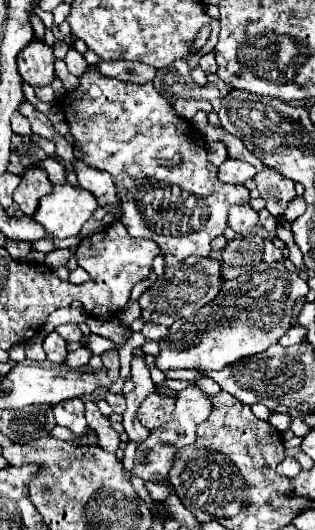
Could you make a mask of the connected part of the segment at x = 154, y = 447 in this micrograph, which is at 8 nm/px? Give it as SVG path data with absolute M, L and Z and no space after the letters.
M189 385L187 389L183 389L179 393L179 399L177 399L177 405L175 405L175 411L173 411L173 417L153 429L149 433L149 437L139 445L137 449L137 455L135 455L135 467L133 467L133 473L137 477L141 477L143 481L165 481L169 477L169 469L173 467L173 461L175 461L175 455L181 447L185 445L191 445L195 443L195 437L197 437L197 425L203 423L209 415L209 409L211 409L211 401L207 399L207 395L195 387L195 385Z

